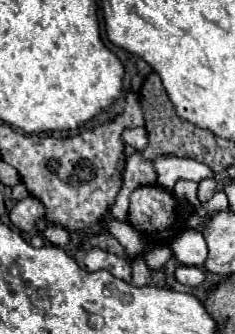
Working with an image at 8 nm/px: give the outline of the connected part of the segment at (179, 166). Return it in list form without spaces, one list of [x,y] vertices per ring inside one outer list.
[[[157,156],[153,160],[153,170],[157,174],[157,186],[165,190],[173,190],[179,180],[195,180],[201,182],[205,178],[213,178],[213,172],[201,162],[177,156]]]

